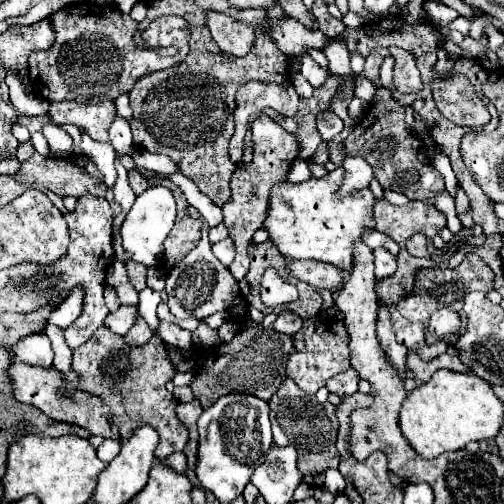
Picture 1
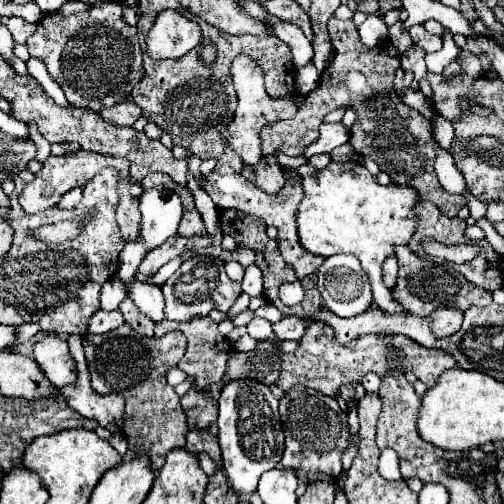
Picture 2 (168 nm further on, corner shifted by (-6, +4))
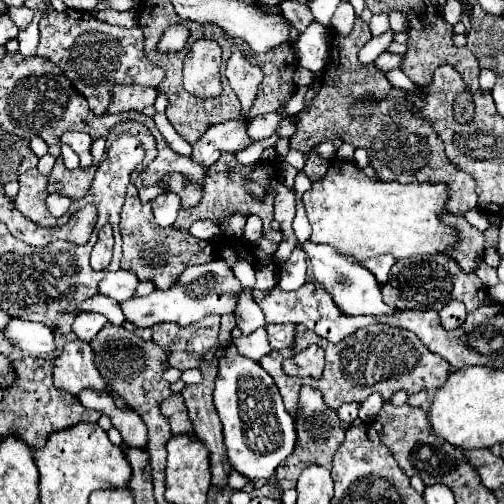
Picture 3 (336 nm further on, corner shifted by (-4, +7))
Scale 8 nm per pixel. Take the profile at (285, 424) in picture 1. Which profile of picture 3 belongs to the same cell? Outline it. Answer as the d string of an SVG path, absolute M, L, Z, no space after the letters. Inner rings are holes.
M304 386L300 392L300 408L298 408L298 416L296 420L296 432L298 432L298 444L292 456L288 456L288 460L284 460L284 464L278 466L274 478L280 480L280 488L282 490L290 490L296 486L296 480L300 476L300 472L312 464L316 466L324 466L324 468L332 468L332 456L338 450L338 446L344 440L344 428L340 424L340 420L336 418L336 412L332 412L318 390Z

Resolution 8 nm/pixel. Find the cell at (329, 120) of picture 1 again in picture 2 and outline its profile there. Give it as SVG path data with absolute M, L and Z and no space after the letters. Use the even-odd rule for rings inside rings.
M322 123L320 125L320 137L316 143L312 143L306 149L306 157L312 157L316 153L330 153L334 147L346 143L350 139L350 129L338 123Z

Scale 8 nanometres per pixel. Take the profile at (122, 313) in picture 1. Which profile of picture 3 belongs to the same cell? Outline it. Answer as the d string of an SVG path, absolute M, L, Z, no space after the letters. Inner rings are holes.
M84 312L84 314L76 316L76 320L74 320L74 324L72 324L72 332L74 332L76 338L80 338L80 340L92 340L94 334L98 334L104 324L106 324L104 316L92 314L92 312Z

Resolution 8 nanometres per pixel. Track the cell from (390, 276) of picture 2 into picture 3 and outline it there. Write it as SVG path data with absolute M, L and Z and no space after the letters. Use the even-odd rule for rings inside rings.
M384 254L384 256L378 256L378 258L374 258L374 260L362 262L362 266L364 266L364 268L368 268L368 270L376 276L378 284L384 284L384 282L388 280L388 274L390 274L390 268L392 268L392 264L394 264L394 262L396 262L396 260L394 260L392 256Z

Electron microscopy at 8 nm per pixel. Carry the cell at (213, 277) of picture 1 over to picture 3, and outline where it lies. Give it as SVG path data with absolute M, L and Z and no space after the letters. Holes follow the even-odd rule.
M214 260L204 266L194 266L182 272L176 286L170 290L154 290L144 298L132 298L120 302L124 318L136 328L152 328L158 322L176 322L176 324L192 324L202 320L208 314L232 314L238 304L238 296L244 290L240 280L228 268L224 260Z

